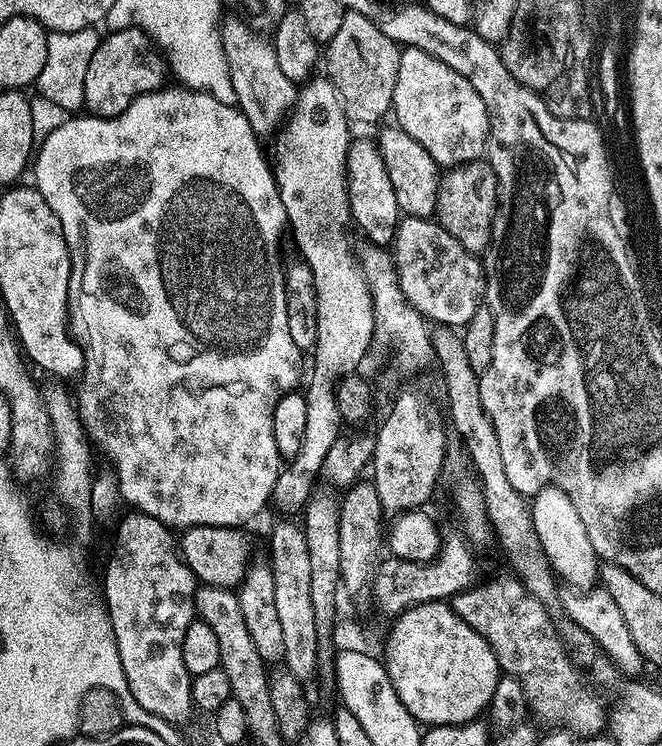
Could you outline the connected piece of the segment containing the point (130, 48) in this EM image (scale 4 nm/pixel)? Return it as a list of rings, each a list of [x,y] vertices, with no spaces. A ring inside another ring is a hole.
[[[118,28],[101,39],[90,67],[86,70],[86,94],[84,108],[93,116],[107,118],[122,114],[131,104],[151,92],[165,87],[170,76],[170,65],[165,53],[155,40],[140,28]]]

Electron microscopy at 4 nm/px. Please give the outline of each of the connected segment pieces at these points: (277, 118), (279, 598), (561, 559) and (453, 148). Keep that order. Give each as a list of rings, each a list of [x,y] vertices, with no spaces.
[[[225,19],[220,25],[220,37],[222,50],[226,54],[226,66],[230,68],[230,82],[234,84],[234,94],[240,111],[257,134],[273,133],[296,100],[297,85],[290,78],[286,78],[286,74],[282,74],[271,39],[254,30],[247,19]]]
[[[288,520],[274,525],[268,548],[272,551],[270,563],[274,574],[274,598],[282,625],[282,662],[301,682],[308,682],[318,668],[318,641],[310,598],[310,551],[303,527],[299,523],[291,524]]]
[[[547,486],[531,497],[532,525],[538,534],[538,542],[542,542],[542,550],[546,550],[546,558],[550,562],[553,573],[569,587],[587,590],[597,583],[601,561],[596,555],[594,546],[590,546],[590,534],[586,534],[586,525],[578,515],[574,502],[561,488]]]
[[[404,48],[400,54],[398,62],[398,82],[394,86],[394,98],[392,99],[392,112],[396,116],[395,123],[402,130],[406,130],[406,134],[410,134],[410,138],[414,138],[414,142],[418,142],[422,146],[422,150],[426,150],[426,154],[430,154],[430,158],[434,158],[434,162],[438,166],[444,164],[452,164],[451,166],[459,166],[469,164],[472,160],[479,160],[485,155],[488,146],[488,115],[486,114],[486,104],[482,102],[482,98],[478,98],[478,90],[474,90],[474,86],[470,86],[470,82],[465,78],[458,78],[458,70],[450,70],[450,66],[446,66],[446,62],[442,62],[438,58],[434,58],[430,54],[426,54],[426,50],[418,50],[417,48]]]

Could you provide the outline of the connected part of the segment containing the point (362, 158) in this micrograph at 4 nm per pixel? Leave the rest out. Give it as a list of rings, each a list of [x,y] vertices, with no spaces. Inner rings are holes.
[[[353,139],[348,145],[348,197],[352,222],[357,229],[364,231],[364,236],[372,244],[391,245],[396,228],[402,219],[398,198],[394,198],[394,186],[390,174],[386,174],[386,164],[382,162],[379,143],[372,140]]]

